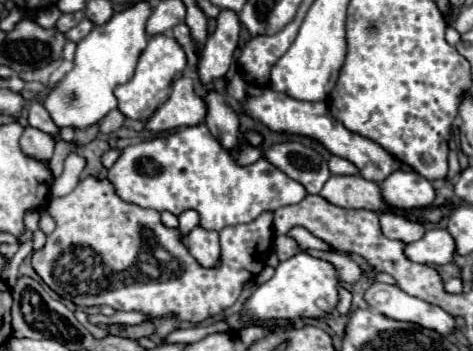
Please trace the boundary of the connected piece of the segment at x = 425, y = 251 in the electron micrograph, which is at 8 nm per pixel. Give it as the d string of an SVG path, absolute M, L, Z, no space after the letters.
M432 229L424 235L424 239L408 243L404 253L414 263L446 265L446 263L452 263L452 259L454 259L456 243L446 229Z

